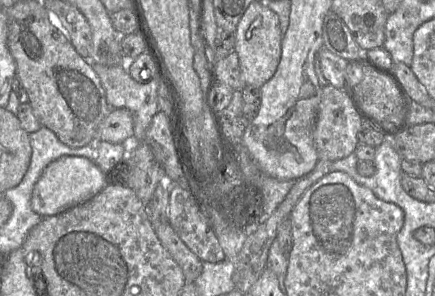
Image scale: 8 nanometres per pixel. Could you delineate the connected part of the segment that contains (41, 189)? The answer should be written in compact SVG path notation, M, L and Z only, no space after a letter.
M63 156L50 163L34 186L31 207L42 217L55 216L85 203L110 184L97 164L85 157Z

